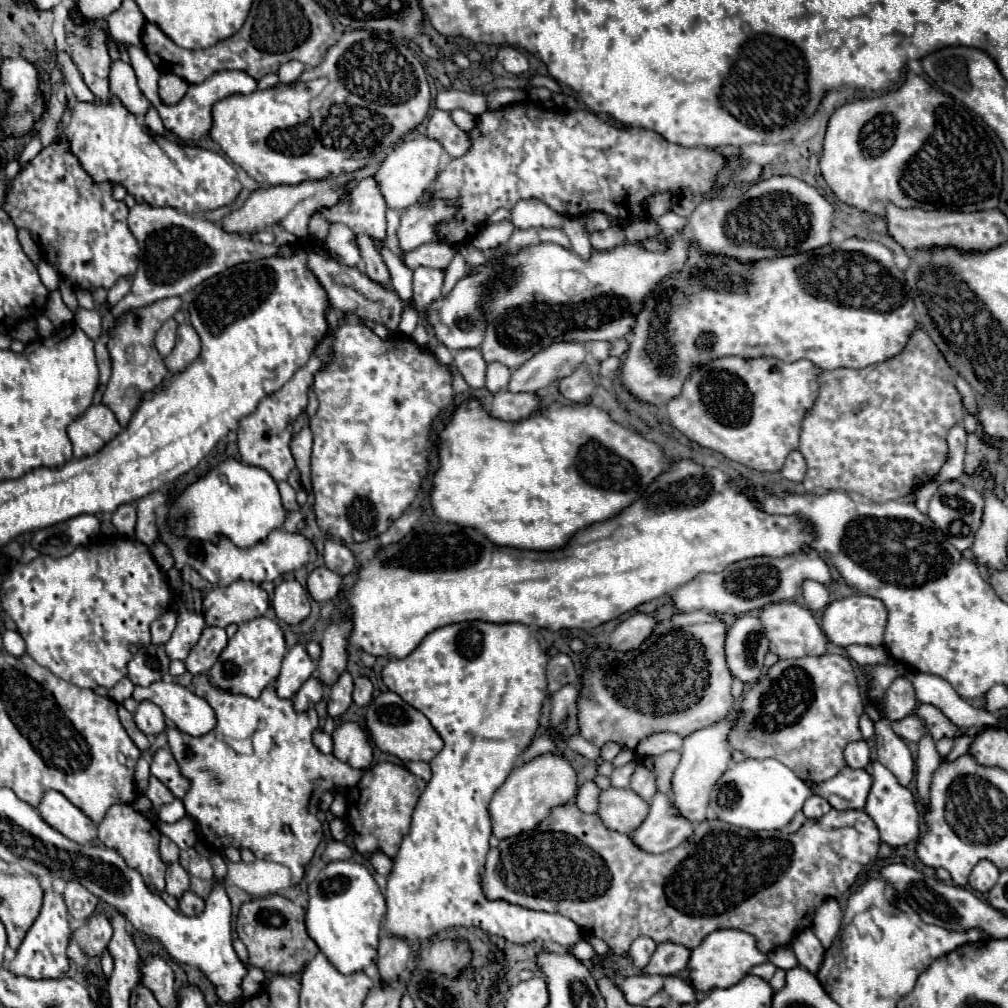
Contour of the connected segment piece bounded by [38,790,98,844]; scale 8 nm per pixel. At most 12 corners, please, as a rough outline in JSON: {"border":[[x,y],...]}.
{"border":[[44,794],[38,812],[78,844],[98,834],[96,824],[64,794]]}

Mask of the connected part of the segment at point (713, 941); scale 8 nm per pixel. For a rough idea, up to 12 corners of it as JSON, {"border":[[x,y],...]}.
{"border":[[718,930],[692,950],[696,990],[730,988],[768,960],[756,938]]}

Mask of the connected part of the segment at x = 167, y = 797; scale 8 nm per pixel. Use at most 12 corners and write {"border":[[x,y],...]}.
{"border":[[150,776],[146,796],[160,808],[174,794],[156,776]]}

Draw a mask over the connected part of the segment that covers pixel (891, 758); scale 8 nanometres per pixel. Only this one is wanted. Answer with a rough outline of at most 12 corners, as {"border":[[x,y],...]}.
{"border":[[886,718],[876,722],[878,760],[902,786],[914,778],[908,746]]}

